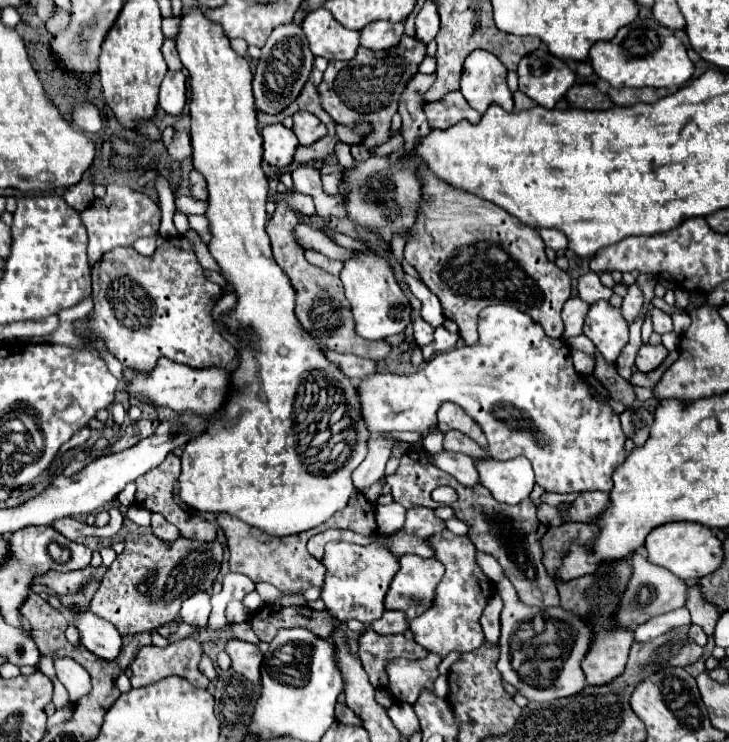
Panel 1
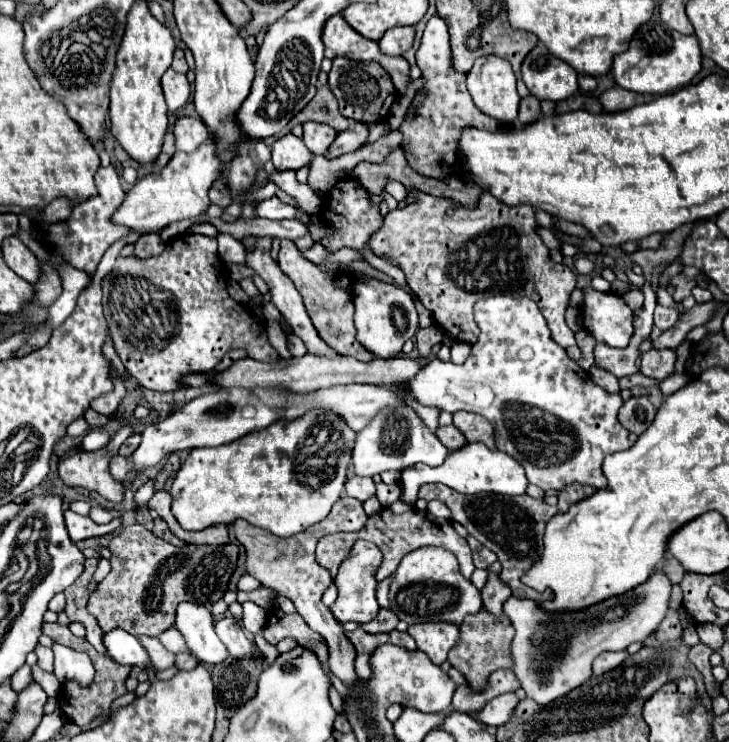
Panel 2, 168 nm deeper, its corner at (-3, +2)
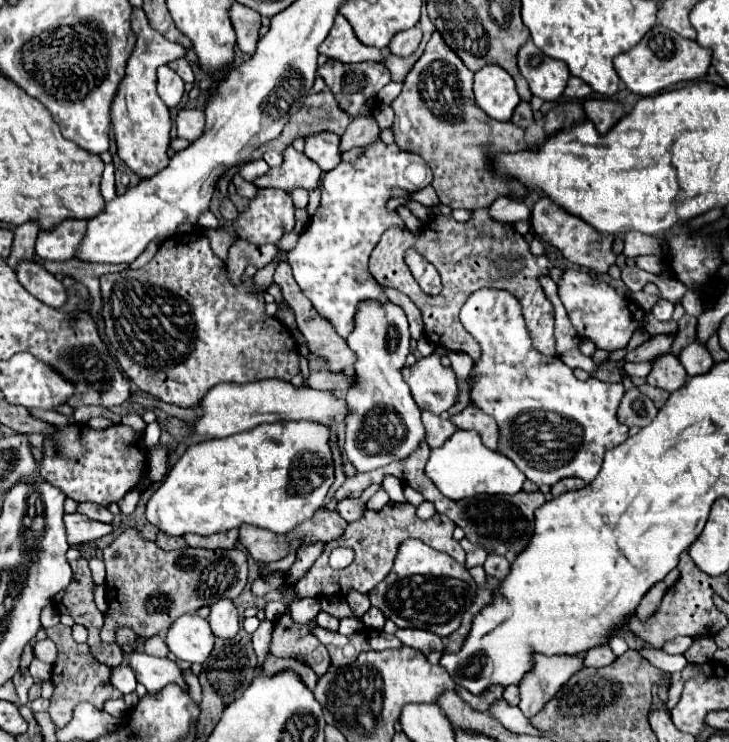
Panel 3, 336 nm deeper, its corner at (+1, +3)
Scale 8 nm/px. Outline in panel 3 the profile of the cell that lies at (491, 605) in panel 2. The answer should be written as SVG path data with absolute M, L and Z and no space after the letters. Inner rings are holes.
M489 553L483 567L485 567L487 575L493 575L493 577L497 577L501 581L509 571L509 561L505 557L499 557L497 553Z

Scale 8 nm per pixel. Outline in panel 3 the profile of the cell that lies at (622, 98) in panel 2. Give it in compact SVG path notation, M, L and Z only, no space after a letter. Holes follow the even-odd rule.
M589 99L583 101L583 109L589 121L593 121L597 133L607 133L623 115L625 109L621 103L611 101L611 99Z

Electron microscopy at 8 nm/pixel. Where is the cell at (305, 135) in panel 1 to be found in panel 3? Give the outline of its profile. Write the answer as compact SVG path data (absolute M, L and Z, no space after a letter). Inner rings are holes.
M317 133L307 137L305 155L313 159L323 171L331 171L341 163L339 135L335 133Z

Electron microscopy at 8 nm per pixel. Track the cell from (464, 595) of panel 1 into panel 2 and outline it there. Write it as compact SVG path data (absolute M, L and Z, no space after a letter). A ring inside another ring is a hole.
M423 622L413 624L407 630L421 652L425 652L431 662L443 664L449 650L459 642L459 626L453 622Z

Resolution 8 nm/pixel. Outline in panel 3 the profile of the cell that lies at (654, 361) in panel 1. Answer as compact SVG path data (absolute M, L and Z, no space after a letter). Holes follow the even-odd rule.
M671 353L661 355L655 361L653 371L647 377L647 383L649 385L659 387L659 389L665 389L669 393L681 389L685 385L685 381L687 381L687 371L679 363L679 359L675 355L671 355Z

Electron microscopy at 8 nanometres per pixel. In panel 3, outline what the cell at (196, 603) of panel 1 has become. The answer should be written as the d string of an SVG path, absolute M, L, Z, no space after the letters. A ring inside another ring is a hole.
M197 615L179 617L165 637L169 651L189 663L203 663L213 651L213 641L215 635L207 621Z

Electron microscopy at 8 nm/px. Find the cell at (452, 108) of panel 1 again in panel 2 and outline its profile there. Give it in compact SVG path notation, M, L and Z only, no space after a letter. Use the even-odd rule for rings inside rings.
M437 14L431 16L425 26L425 32L417 50L417 66L427 78L427 84L425 84L427 100L417 108L415 120L401 124L403 150L407 156L407 162L421 176L445 178L449 174L459 174L457 140L461 136L461 128L475 126L485 130L497 130L501 122L493 120L491 116L485 116L481 110L475 108L465 84L465 74L451 70L449 34L443 18L439 18Z

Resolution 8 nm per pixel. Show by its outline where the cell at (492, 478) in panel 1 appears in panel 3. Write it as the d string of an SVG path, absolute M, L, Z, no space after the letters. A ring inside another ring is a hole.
M457 429L457 433L443 443L443 447L431 449L425 473L435 483L435 487L453 501L473 497L475 493L515 495L521 491L525 481L525 475L517 469L517 465L513 465L509 457L505 457L499 451L487 449L475 431L461 429Z

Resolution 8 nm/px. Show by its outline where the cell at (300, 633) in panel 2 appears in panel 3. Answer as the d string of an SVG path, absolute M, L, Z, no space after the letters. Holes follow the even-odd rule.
M287 613L281 615L275 621L271 653L281 659L301 659L321 677L323 673L327 673L331 661L323 643L317 641L315 635L311 635L311 627L315 627L315 621L309 625L297 625Z

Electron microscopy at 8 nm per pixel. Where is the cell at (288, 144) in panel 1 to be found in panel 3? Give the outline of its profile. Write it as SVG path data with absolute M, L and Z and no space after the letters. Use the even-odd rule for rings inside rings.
M287 147L283 153L285 161L283 165L269 169L263 177L257 177L253 185L257 187L277 187L287 193L291 193L297 187L303 187L307 191L313 191L319 187L321 169L311 159L307 159L303 153L295 151L293 147Z

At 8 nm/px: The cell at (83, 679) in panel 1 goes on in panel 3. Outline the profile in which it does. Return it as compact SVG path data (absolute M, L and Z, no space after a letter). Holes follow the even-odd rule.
M51 639L37 641L35 647L33 647L33 653L35 653L35 657L37 657L39 661L49 663L49 665L53 665L55 659L57 659L57 647L55 647L55 643L53 643Z

